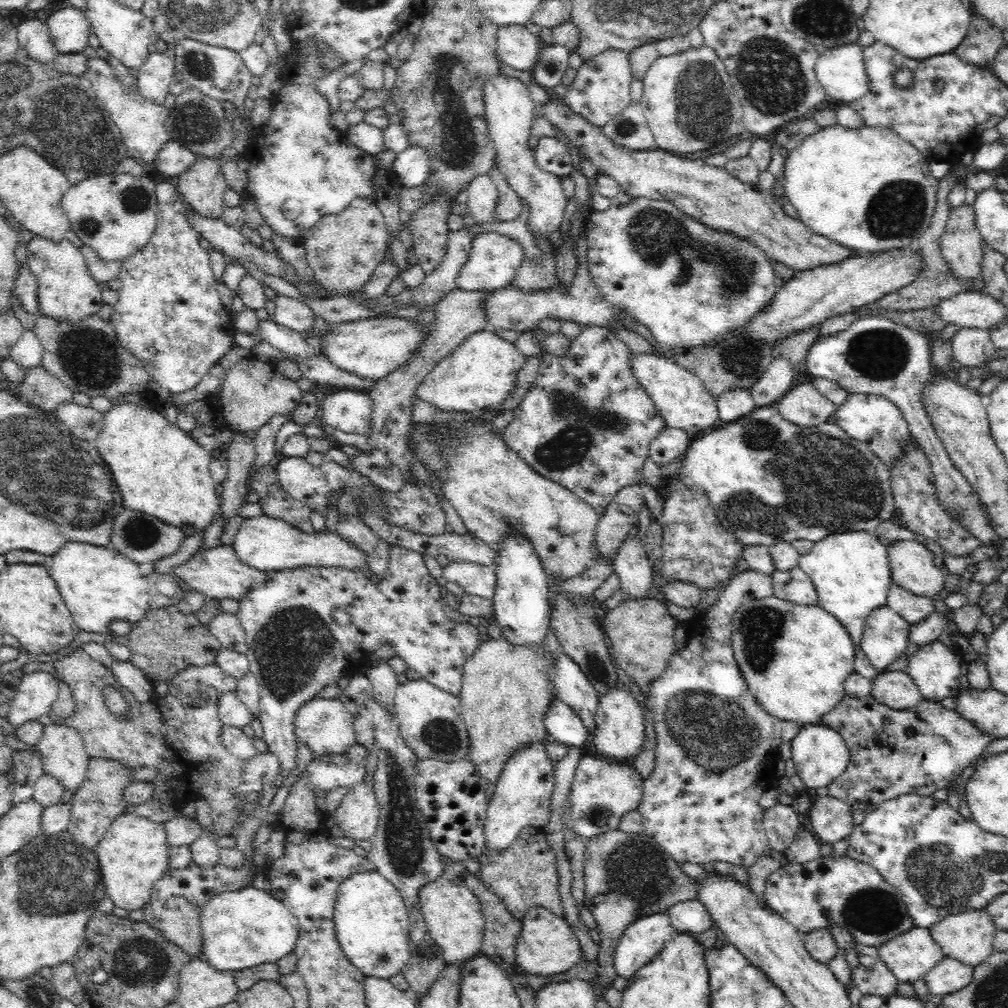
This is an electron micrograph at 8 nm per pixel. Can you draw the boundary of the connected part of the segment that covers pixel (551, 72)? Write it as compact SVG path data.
M561 45L542 46L535 64L534 74L532 74L536 80L535 84L549 91L557 84L561 84L562 76L569 69L569 56L571 54L572 52Z

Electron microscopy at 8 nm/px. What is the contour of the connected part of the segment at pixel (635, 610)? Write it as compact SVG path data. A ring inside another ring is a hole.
M653 598L642 602L623 601L617 608L605 610L601 616L601 625L610 641L612 654L617 657L621 669L629 674L648 697L652 682L667 668L668 660L676 650L674 631L680 624L683 623L672 617L667 608Z

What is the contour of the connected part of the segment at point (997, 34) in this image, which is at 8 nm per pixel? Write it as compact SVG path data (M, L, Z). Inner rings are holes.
M972 14L970 28L954 53L963 62L984 67L995 60L998 50L1004 46L1002 30L996 29L978 14Z

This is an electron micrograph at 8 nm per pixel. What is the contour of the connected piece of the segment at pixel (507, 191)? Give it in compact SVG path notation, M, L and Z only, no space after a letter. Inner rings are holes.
M496 164L489 170L487 174L498 189L498 200L494 206L494 220L500 222L508 222L514 220L522 210L522 200L514 193L508 183L504 182L504 177L500 175Z

